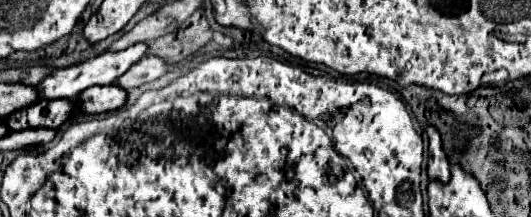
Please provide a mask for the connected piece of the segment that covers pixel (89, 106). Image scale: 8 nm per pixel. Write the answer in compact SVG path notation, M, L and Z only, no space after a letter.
M116 84L112 86L94 86L78 96L80 112L98 114L98 112L114 112L126 104L128 92Z

